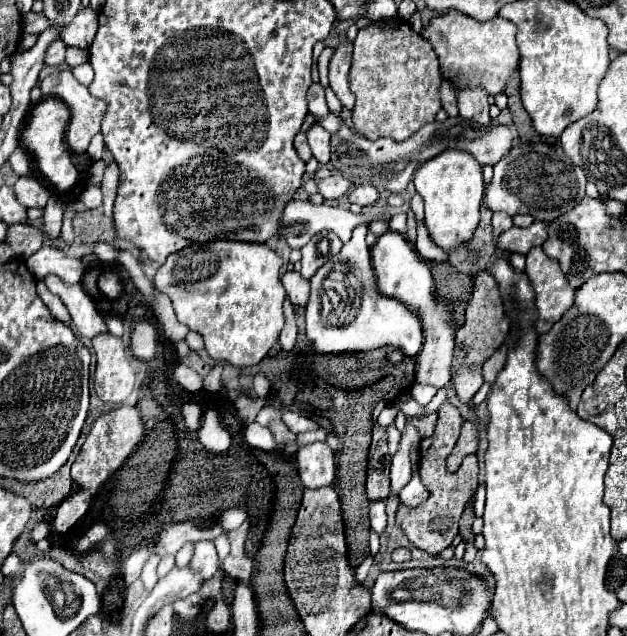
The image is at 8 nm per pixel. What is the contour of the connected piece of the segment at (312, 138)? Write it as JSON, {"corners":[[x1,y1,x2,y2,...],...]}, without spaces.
{"corners":[[315,124,309,132,307,132,307,138,309,138,309,146,313,150,313,156,317,158,317,162,323,166,329,162,329,132]]}

